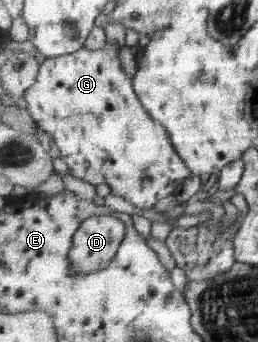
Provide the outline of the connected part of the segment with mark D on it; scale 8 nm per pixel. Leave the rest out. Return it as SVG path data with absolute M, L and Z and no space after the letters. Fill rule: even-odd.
M101 215L85 219L75 233L74 247L71 248L71 264L75 264L75 272L89 274L107 268L115 259L125 238L126 223L119 217Z

